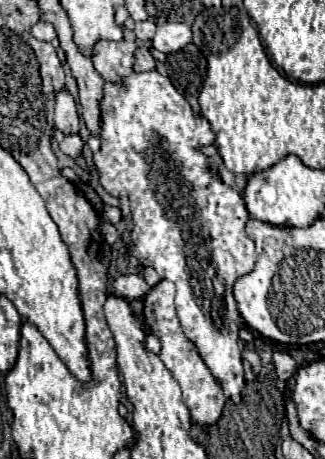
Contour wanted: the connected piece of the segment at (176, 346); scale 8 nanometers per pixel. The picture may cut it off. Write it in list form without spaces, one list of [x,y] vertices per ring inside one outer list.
[[[160,280],[156,286],[150,288],[150,292],[144,298],[144,320],[150,326],[152,334],[158,336],[158,340],[162,344],[160,360],[172,372],[172,376],[178,380],[178,384],[182,388],[184,404],[190,408],[192,420],[198,424],[214,424],[218,420],[218,416],[222,414],[226,396],[222,392],[222,386],[210,372],[210,368],[204,364],[202,356],[198,354],[194,342],[186,338],[186,334],[178,322],[178,316],[174,310],[174,284],[172,282]]]

